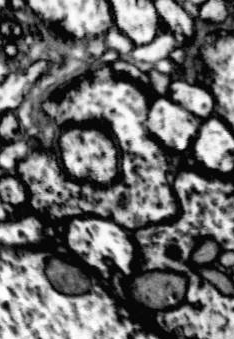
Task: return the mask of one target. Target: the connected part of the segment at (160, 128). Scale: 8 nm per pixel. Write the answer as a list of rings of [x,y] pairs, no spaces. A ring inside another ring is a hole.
[[[159,96],[149,108],[145,128],[165,148],[185,152],[193,144],[201,122],[203,120],[191,116],[191,112],[187,112],[183,106],[167,100],[167,96]]]

